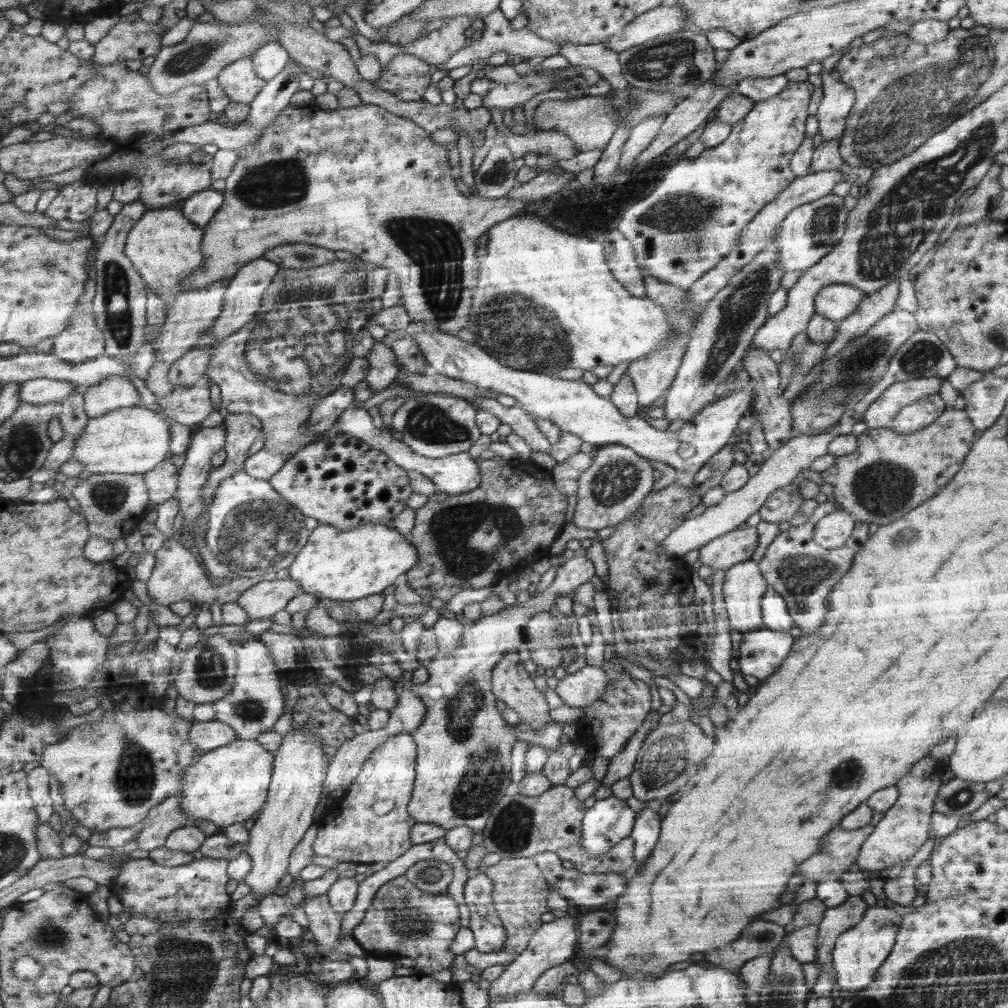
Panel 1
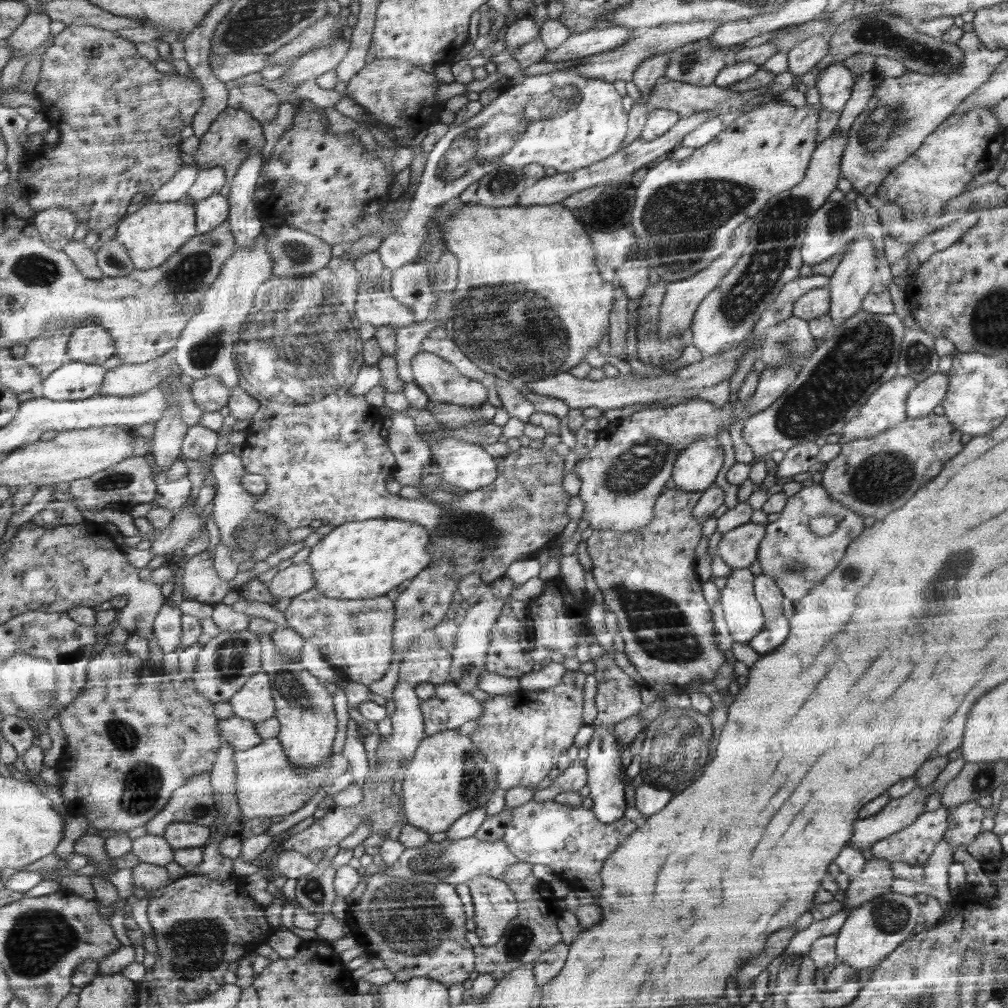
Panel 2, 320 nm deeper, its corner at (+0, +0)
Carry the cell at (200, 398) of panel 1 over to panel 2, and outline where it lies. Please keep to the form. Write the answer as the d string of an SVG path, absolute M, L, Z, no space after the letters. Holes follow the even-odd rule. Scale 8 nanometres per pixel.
M206 377L188 387L192 402L206 411L219 411L222 407L229 405L231 392L225 384L218 382L216 377Z

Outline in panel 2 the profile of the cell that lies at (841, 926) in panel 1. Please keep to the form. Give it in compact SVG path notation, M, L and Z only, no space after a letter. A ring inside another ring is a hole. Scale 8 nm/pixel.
M873 857L865 863L864 869L858 876L851 878L848 889L845 890L846 900L842 909L846 909L849 914L856 906L886 894L890 891L893 879L890 862Z

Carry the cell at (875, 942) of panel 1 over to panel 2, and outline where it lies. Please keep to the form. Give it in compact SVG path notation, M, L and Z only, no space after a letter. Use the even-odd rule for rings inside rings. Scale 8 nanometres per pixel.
M888 891L886 894L873 898L872 901L865 902L860 906L853 908L846 917L842 928L837 933L837 958L839 964L847 964L856 970L874 966L876 962L880 962L882 958L886 958L888 954L904 943L904 940L914 932L914 926L918 924L918 916L924 913L930 916L930 924L936 926L940 922L940 918L944 918L945 912L940 910L940 914L936 914L934 910L940 908L940 903L931 896L928 896L927 903L920 904L916 902L916 897L904 896L904 894Z

